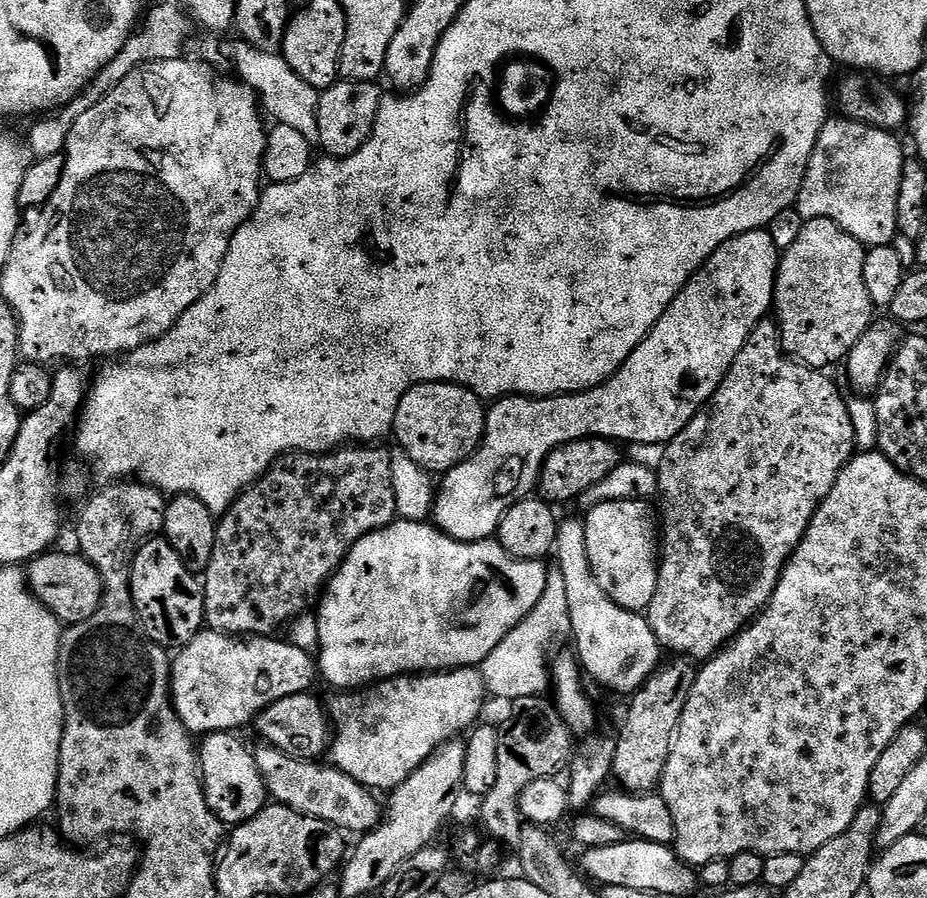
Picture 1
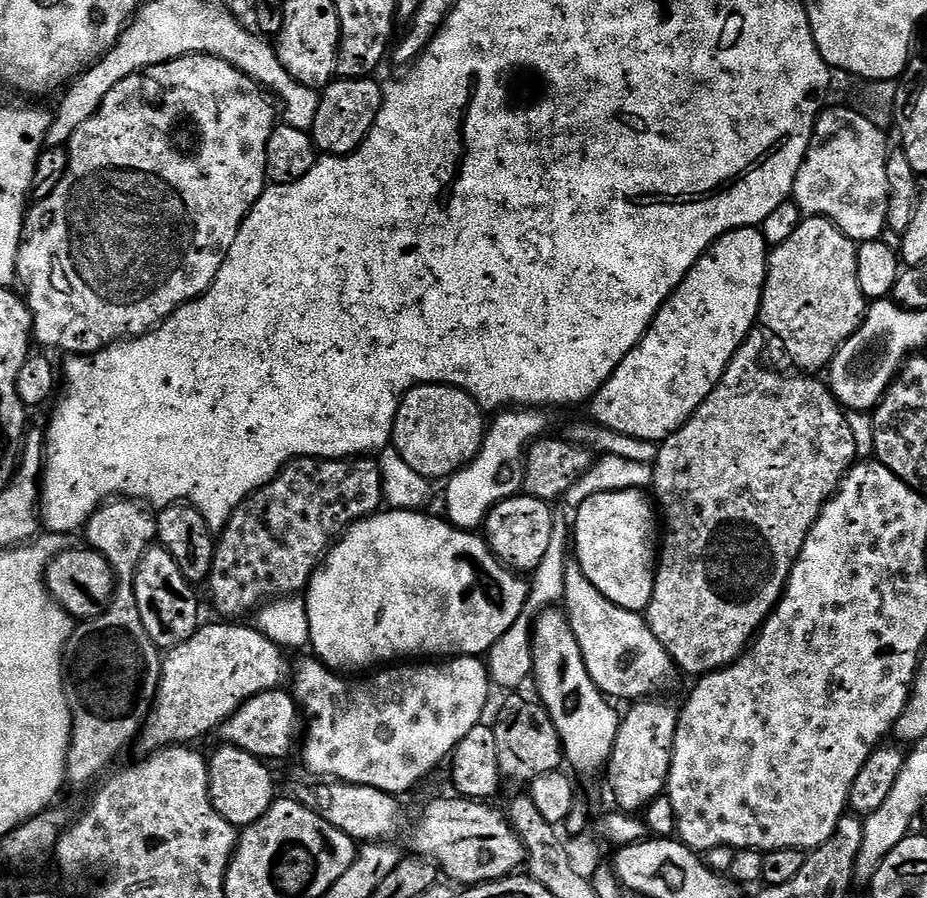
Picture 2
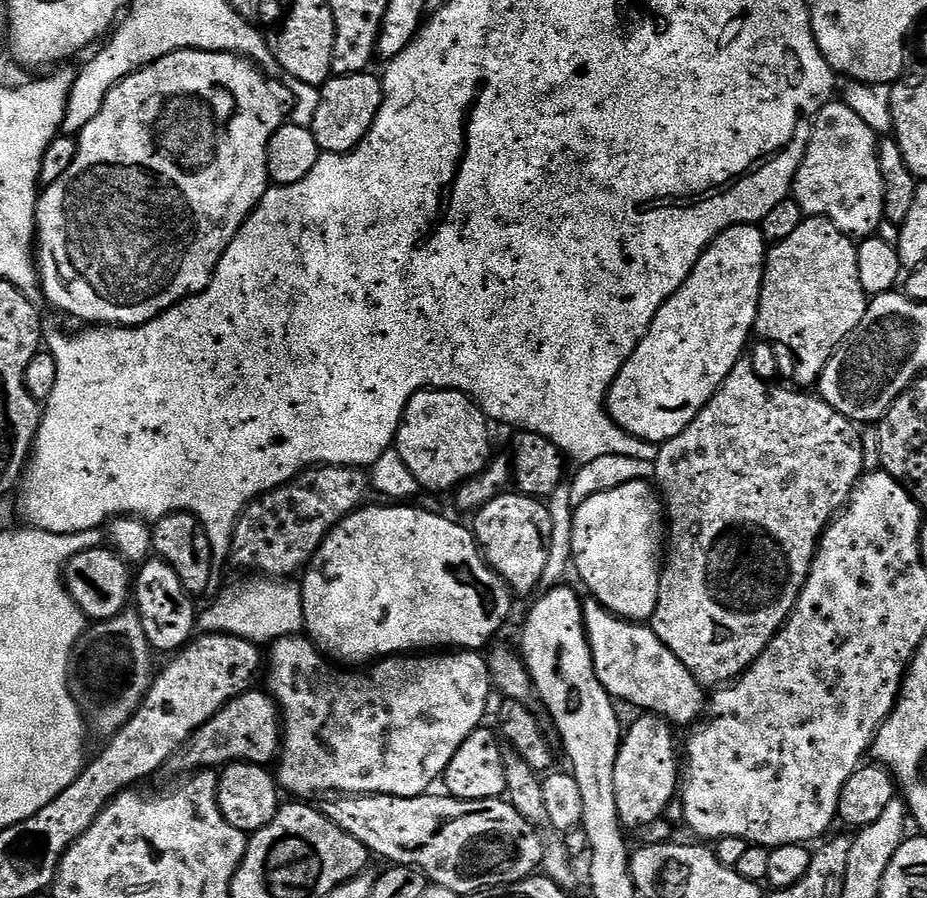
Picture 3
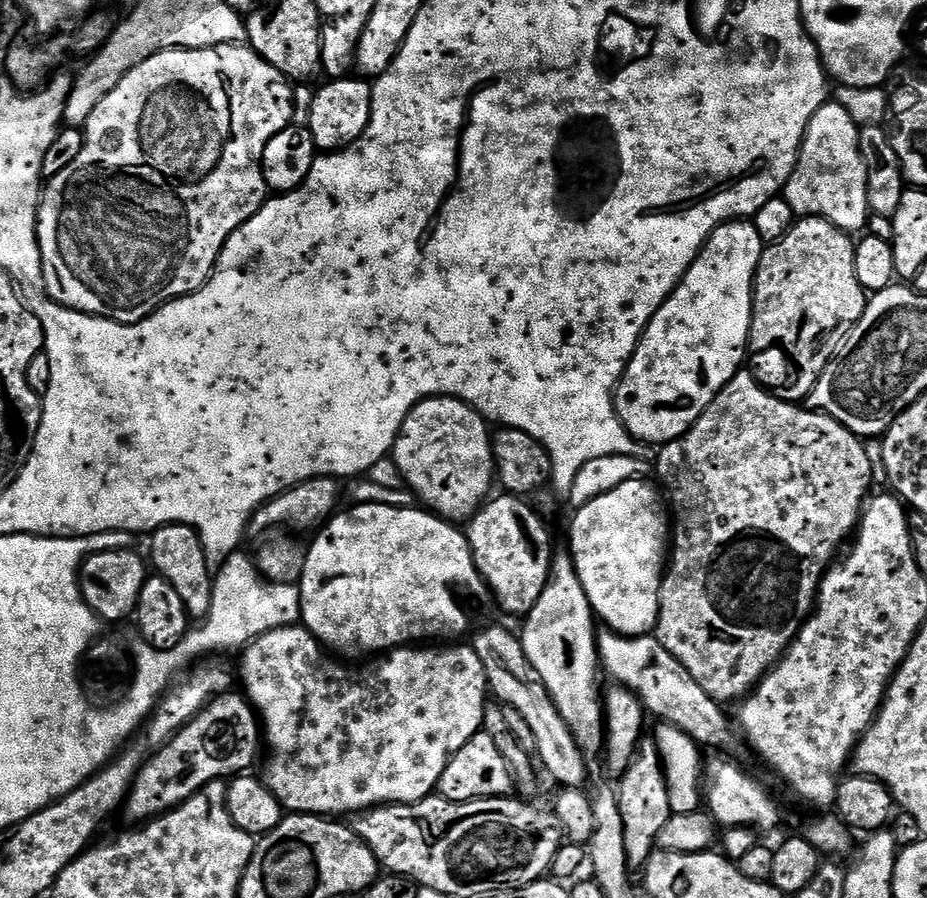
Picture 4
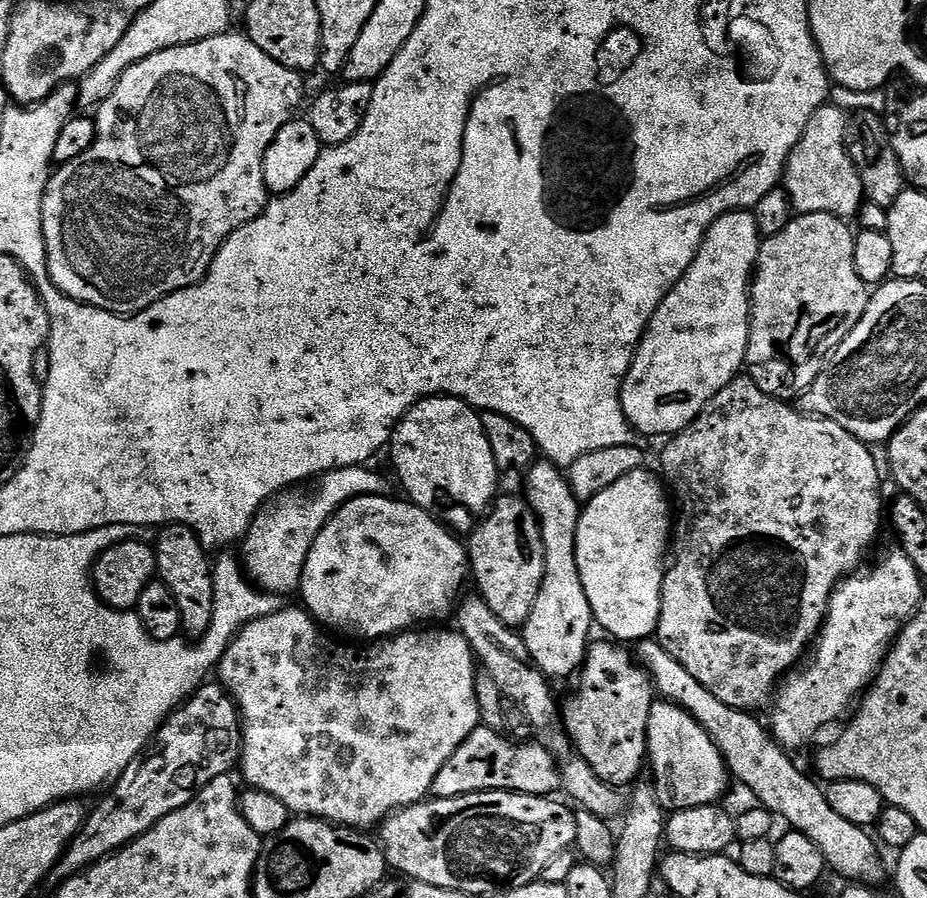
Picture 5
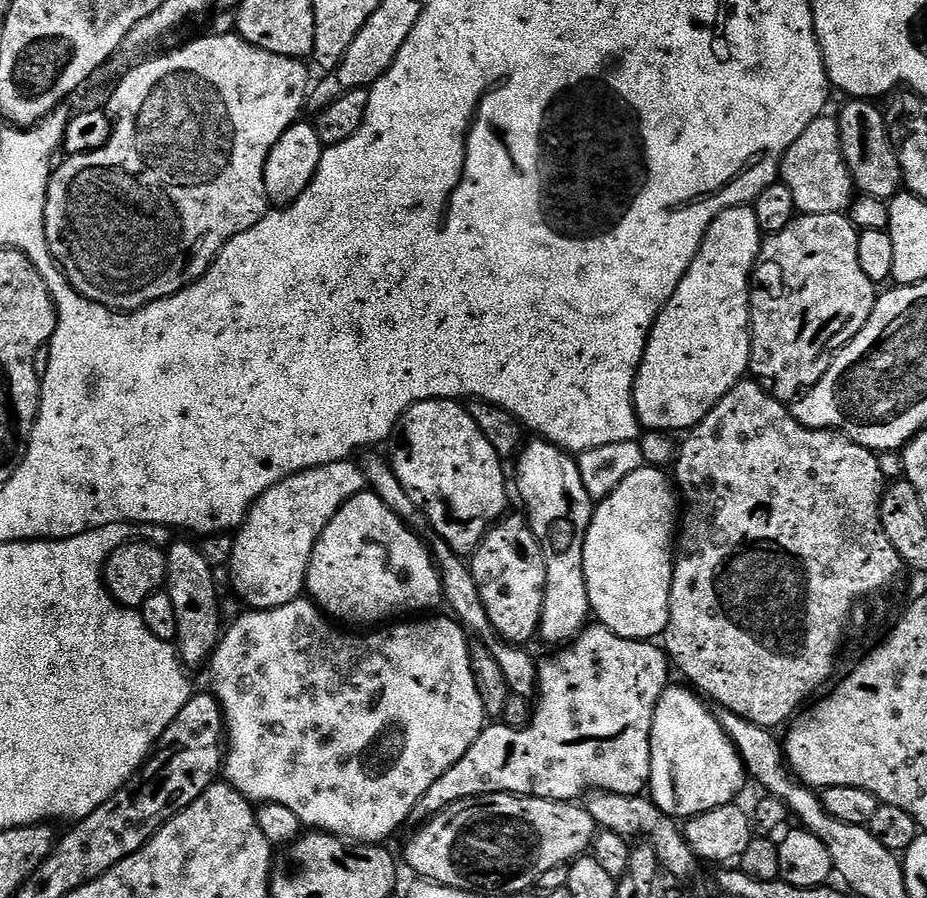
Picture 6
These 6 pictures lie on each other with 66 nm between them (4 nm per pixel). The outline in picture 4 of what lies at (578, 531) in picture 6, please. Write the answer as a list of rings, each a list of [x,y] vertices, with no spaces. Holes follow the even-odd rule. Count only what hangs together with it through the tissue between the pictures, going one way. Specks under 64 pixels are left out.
[[[557,551],[552,558],[552,575],[548,577],[548,584],[523,621],[522,643],[526,658],[530,658],[530,666],[538,670],[538,678],[542,678],[554,706],[558,706],[558,714],[562,714],[566,726],[570,726],[570,734],[574,734],[576,745],[588,758],[599,752],[601,755],[603,751],[606,718],[602,692],[596,689],[598,627],[595,623],[571,555],[567,551]]]

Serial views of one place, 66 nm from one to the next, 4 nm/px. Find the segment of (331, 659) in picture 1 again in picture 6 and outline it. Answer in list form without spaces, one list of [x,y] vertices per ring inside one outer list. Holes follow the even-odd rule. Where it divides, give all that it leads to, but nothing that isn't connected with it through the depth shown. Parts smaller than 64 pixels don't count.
[[[371,490],[359,492],[354,498],[350,498],[350,502],[346,502],[338,510],[338,514],[334,514],[334,518],[330,518],[330,522],[326,526],[326,530],[322,530],[322,534],[318,538],[318,542],[314,546],[314,554],[310,558],[310,566],[308,567],[308,582],[306,592],[314,601],[317,608],[324,613],[325,616],[333,621],[341,622],[345,620],[345,625],[356,626],[352,624],[372,624],[368,626],[380,626],[385,622],[395,621],[397,618],[404,618],[407,612],[420,612],[416,614],[424,614],[427,608],[432,608],[442,600],[440,591],[440,572],[436,568],[436,564],[432,560],[432,554],[428,550],[427,543],[417,533],[413,532],[404,521],[398,518],[398,514],[394,514],[394,510],[390,510],[390,506],[386,506],[386,502],[382,502],[382,498],[378,498]]]

